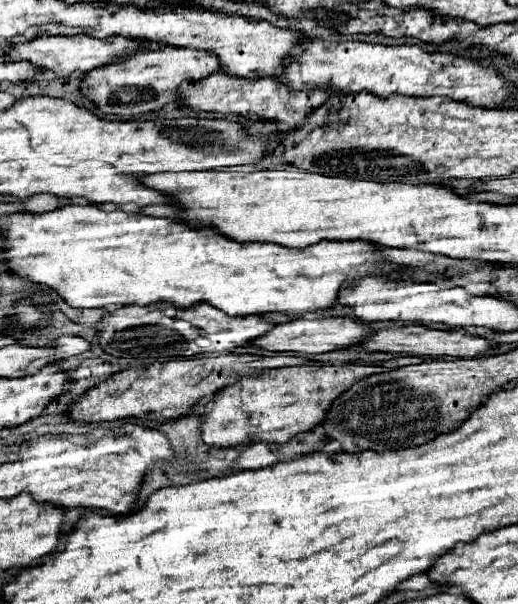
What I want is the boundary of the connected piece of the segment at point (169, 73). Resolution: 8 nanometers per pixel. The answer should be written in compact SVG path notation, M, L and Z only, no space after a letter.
M142 47L130 57L122 57L114 63L106 63L98 69L92 69L80 81L80 91L104 113L104 115L120 115L132 117L148 111L158 111L166 105L178 103L178 87L182 81L200 81L220 67L214 55L208 51L192 51L192 49L178 49L178 47L164 47L154 49Z

